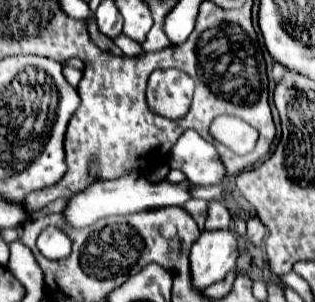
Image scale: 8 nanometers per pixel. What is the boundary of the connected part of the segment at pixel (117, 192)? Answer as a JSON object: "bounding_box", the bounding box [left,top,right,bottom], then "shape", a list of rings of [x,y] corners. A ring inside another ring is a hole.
{"bounding_box":[63,173,189,229],"shape":[[[129,173],[123,175],[123,179],[113,179],[113,181],[97,181],[85,191],[73,195],[65,209],[63,217],[65,221],[75,227],[75,229],[85,229],[89,225],[95,225],[99,219],[111,217],[111,215],[131,215],[143,209],[155,209],[155,207],[167,207],[167,205],[183,205],[189,199],[189,181],[183,181],[179,185],[161,181],[161,183],[151,183],[143,175]]]}

